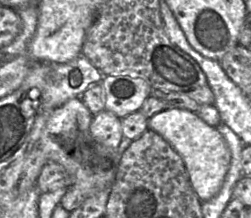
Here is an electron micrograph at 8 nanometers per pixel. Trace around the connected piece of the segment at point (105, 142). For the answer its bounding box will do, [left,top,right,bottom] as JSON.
[90,109,124,151]

